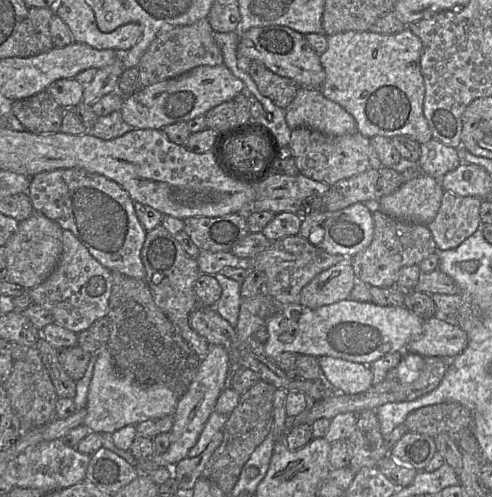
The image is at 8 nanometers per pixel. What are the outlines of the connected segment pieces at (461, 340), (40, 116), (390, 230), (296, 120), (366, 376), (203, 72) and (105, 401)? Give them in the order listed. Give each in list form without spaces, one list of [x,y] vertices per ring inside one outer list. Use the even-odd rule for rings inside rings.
[[[433,316],[423,321],[421,333],[408,342],[403,352],[453,359],[467,345],[468,336],[465,331]]]
[[[45,91],[13,101],[11,106],[11,114],[24,126],[26,132],[32,134],[60,132],[65,110]]]
[[[372,207],[374,221],[373,238],[370,244],[348,258],[357,281],[369,285],[388,288],[397,285],[397,273],[404,266],[418,265],[432,253],[436,253],[436,243],[427,225],[394,218]]]
[[[300,87],[285,109],[285,118],[292,130],[308,127],[331,136],[357,131],[353,116],[315,88]]]
[[[332,356],[317,357],[324,378],[333,389],[343,394],[365,392],[372,385],[372,372],[368,365]]]
[[[224,65],[199,66],[178,77],[147,86],[124,97],[122,119],[134,129],[161,130],[177,122],[204,116],[209,110],[245,92],[244,83]]]
[[[103,345],[98,351],[89,384],[83,425],[93,432],[111,434],[128,425],[137,425],[149,419],[173,415],[178,401],[179,397],[165,386],[140,385],[120,376],[114,368],[110,352],[106,345]]]

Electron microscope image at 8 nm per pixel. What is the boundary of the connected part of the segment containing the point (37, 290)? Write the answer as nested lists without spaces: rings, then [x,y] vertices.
[[[63,230],[62,254],[55,270],[43,283],[26,291],[33,304],[50,312],[55,324],[78,334],[88,330],[93,322],[107,315],[111,289],[111,271],[101,265],[72,232]]]

